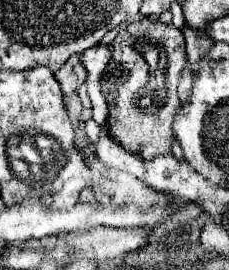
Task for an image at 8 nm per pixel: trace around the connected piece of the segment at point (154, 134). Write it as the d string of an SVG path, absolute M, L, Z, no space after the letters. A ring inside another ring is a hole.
M142 17L122 29L112 41L112 47L114 57L124 67L120 83L126 83L126 87L116 91L116 103L110 105L110 135L126 151L144 159L152 159L152 155L172 153L172 119L182 105L178 99L178 81L186 65L182 29L176 29L172 23L166 25L158 19L152 21Z

